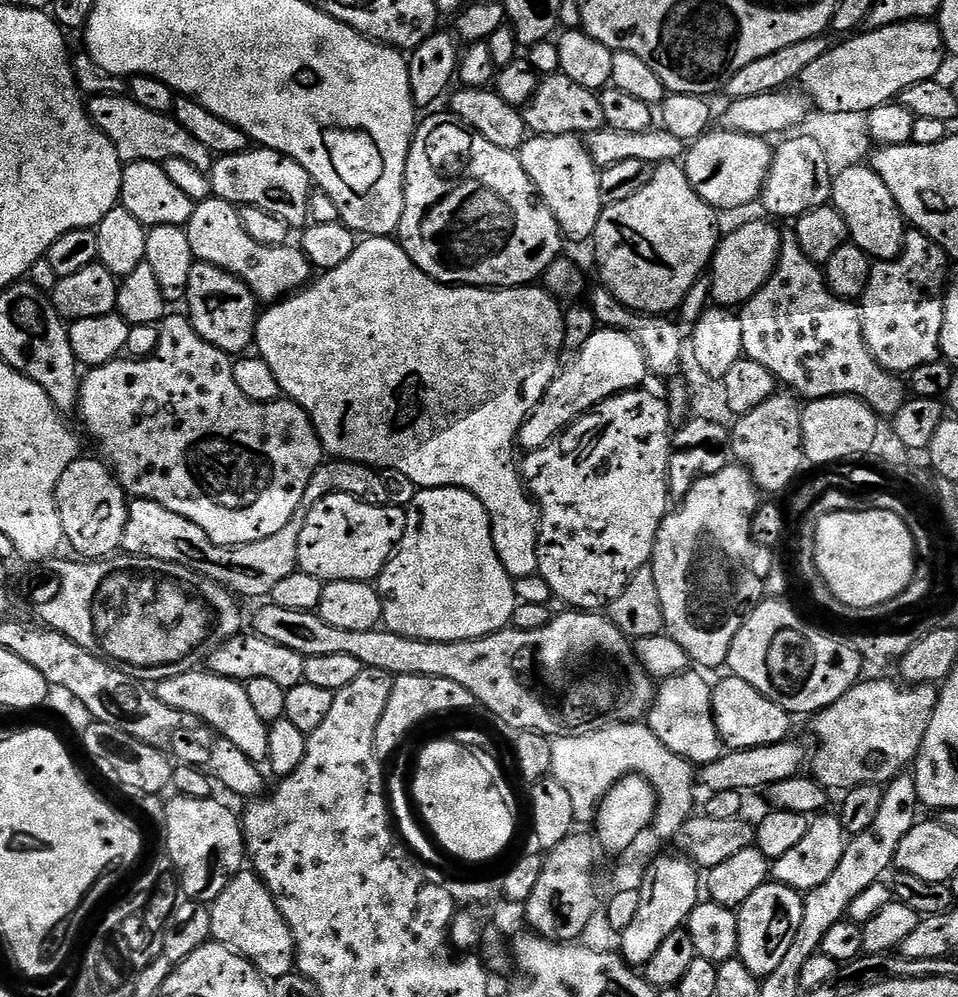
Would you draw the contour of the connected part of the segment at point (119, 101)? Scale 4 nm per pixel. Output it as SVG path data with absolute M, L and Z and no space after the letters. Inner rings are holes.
M93 96L87 101L86 107L92 124L99 132L106 134L106 138L110 138L114 150L119 154L124 164L133 164L136 160L154 160L157 162L181 160L182 163L189 164L190 167L197 168L204 174L211 173L214 163L212 151L206 146L202 146L202 142L198 142L198 138L194 138L194 134L190 134L190 130L183 128L171 115L146 110L146 106L138 106L138 102L134 102L128 96Z

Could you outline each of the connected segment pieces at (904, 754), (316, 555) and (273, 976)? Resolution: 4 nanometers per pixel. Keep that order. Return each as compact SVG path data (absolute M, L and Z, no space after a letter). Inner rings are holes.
M861 679L850 690L846 690L846 694L842 694L842 698L838 698L838 702L834 702L829 708L824 708L822 711L815 713L811 717L812 732L816 735L816 752L811 753L810 756L810 775L813 780L818 781L824 788L829 790L847 790L849 788L857 788L863 784L879 784L887 786L896 776L903 776L915 765L916 755L920 753L922 742L926 738L926 730L930 730L930 722L935 716L935 710L940 701L940 694L935 683L913 683L909 686L904 682L897 682L895 684L892 680L867 680Z
M335 492L322 502L318 502L306 514L302 534L298 534L298 568L299 571L316 576L322 581L330 580L366 580L375 581L380 571L388 564L388 559L396 552L396 547L406 534L407 511L395 506L367 504L351 492Z
M241 870L237 876L218 894L218 898L212 901L212 940L217 944L226 944L229 948L236 949L241 956L247 956L269 981L281 980L283 976L293 975L296 968L296 939L278 906L274 902L272 892L255 871Z

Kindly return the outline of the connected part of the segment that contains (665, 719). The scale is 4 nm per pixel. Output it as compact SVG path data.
M689 670L669 680L659 681L652 709L648 712L648 729L666 746L674 750L682 759L693 766L703 766L714 762L725 751L726 745L720 739L720 731L712 709L713 685L699 671Z

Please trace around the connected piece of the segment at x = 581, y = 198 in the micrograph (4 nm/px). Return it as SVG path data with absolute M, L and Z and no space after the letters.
M529 135L520 147L519 153L526 174L530 174L530 182L534 182L536 192L544 200L544 205L554 214L560 232L565 241L580 244L583 240L591 241L598 230L598 218L606 207L603 190L600 189L599 168L587 152L585 141L578 136L533 136Z

